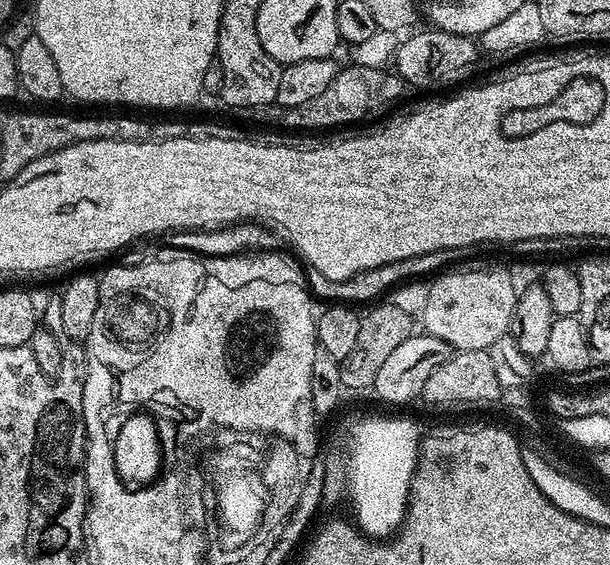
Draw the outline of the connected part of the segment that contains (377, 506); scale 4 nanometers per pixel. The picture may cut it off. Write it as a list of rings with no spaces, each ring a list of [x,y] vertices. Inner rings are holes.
[[[357,410],[343,417],[334,434],[327,454],[324,455],[325,478],[323,499],[335,504],[347,496],[355,514],[354,521],[365,535],[384,539],[394,535],[405,518],[408,508],[410,486],[413,483],[414,470],[423,438],[421,429],[409,418],[387,416],[377,412]]]

